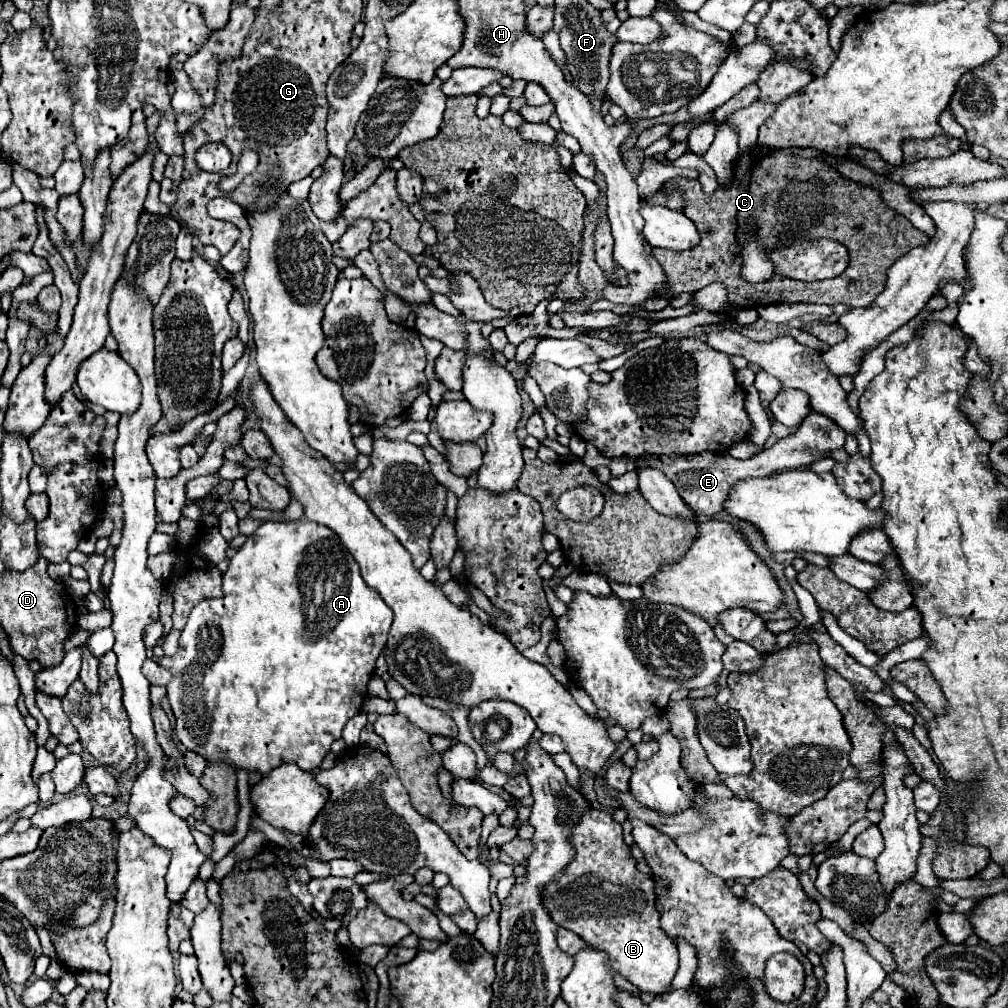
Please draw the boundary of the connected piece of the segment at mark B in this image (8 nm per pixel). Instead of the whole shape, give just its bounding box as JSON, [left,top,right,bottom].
[544,808,678,992]

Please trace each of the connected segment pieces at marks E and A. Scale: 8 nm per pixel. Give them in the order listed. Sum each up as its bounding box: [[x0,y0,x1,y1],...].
[[640,412,846,518],[158,520,394,776]]

